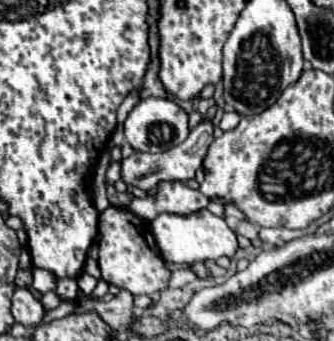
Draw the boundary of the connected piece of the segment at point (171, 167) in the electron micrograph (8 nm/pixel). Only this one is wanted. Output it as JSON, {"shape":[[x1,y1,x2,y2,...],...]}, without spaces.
{"shape":[[202,121,198,127,194,127,190,131,186,141,180,143,178,147,174,147,174,149,168,149,168,151,156,153,156,155,140,153,140,151,132,153,130,157,120,161,122,181,128,187,140,187,142,191,154,191,158,187,158,183,162,183,162,181,188,181,188,179,194,179,196,171,202,169,204,157,208,155,208,145,214,141,212,129,214,127,212,127,210,121]]}

